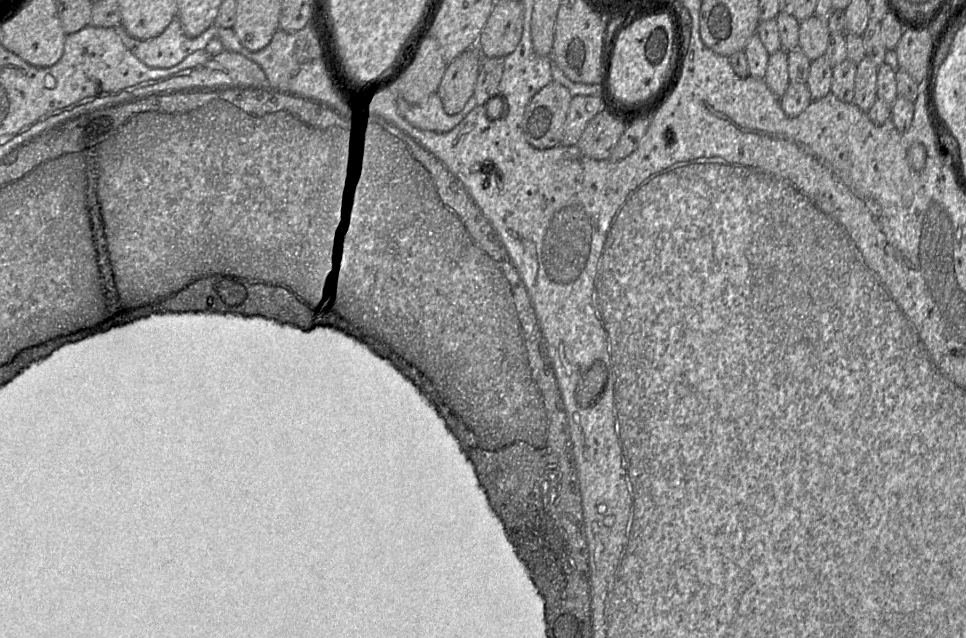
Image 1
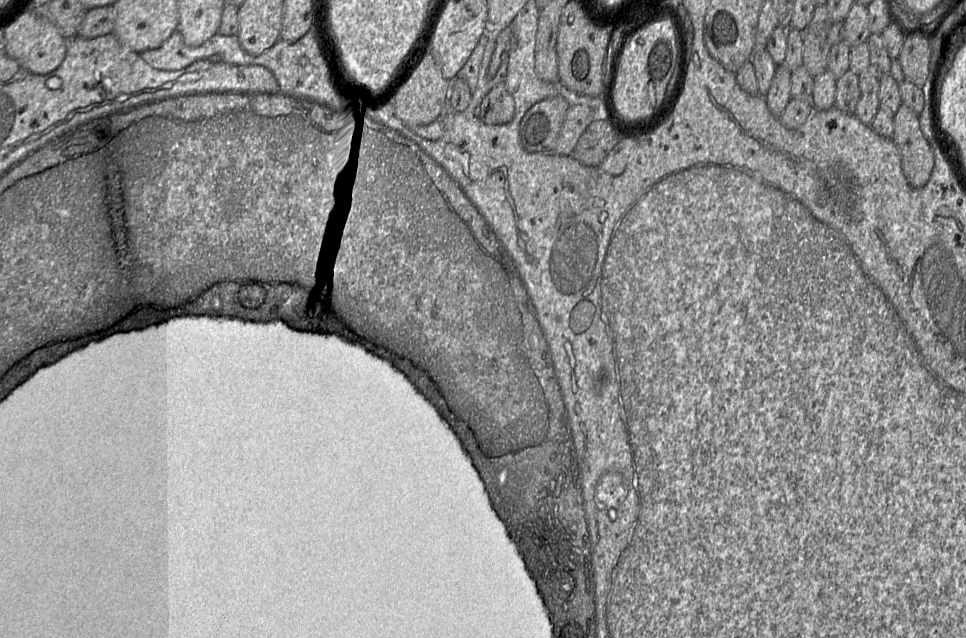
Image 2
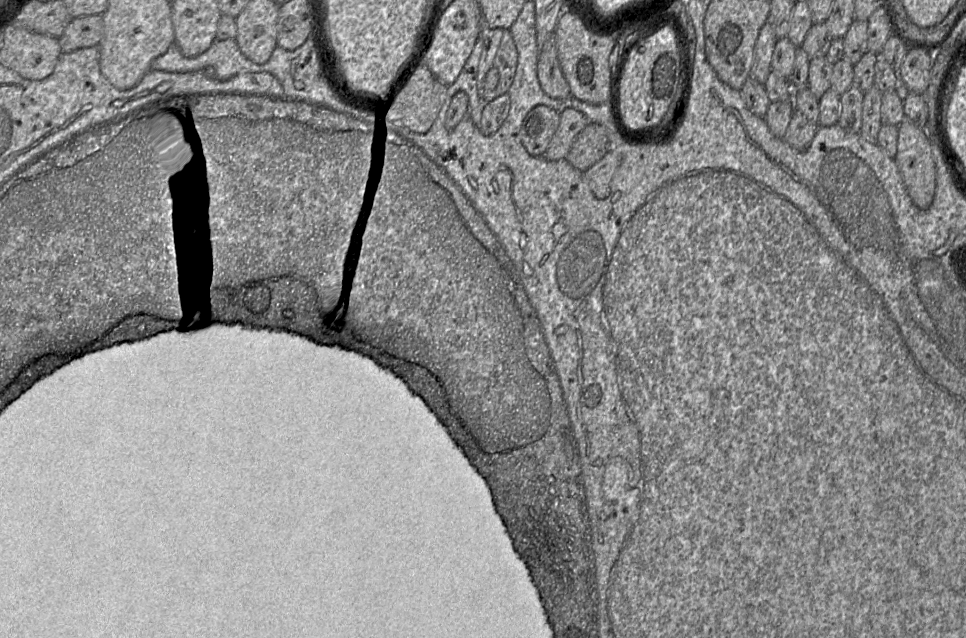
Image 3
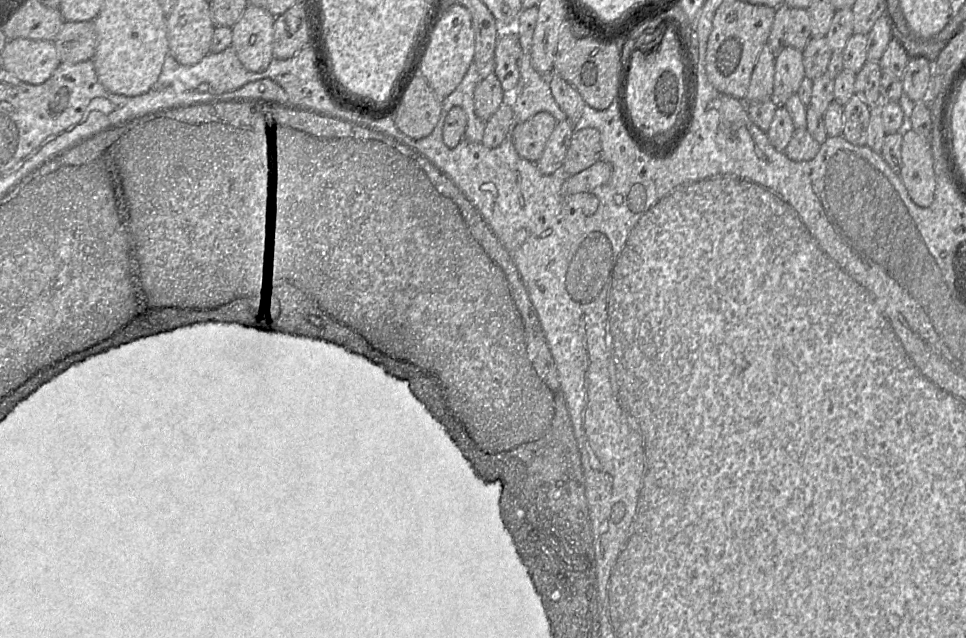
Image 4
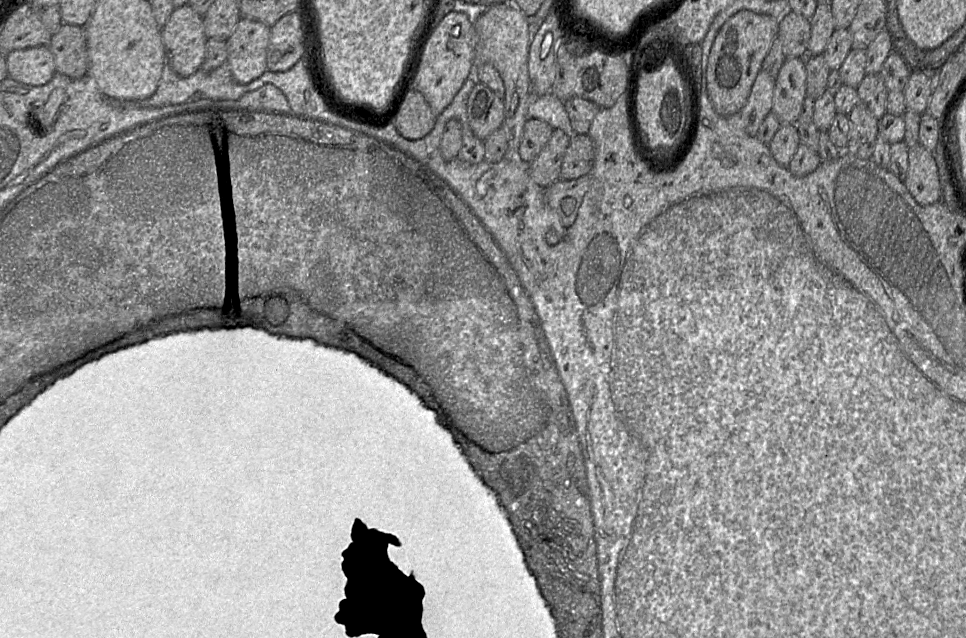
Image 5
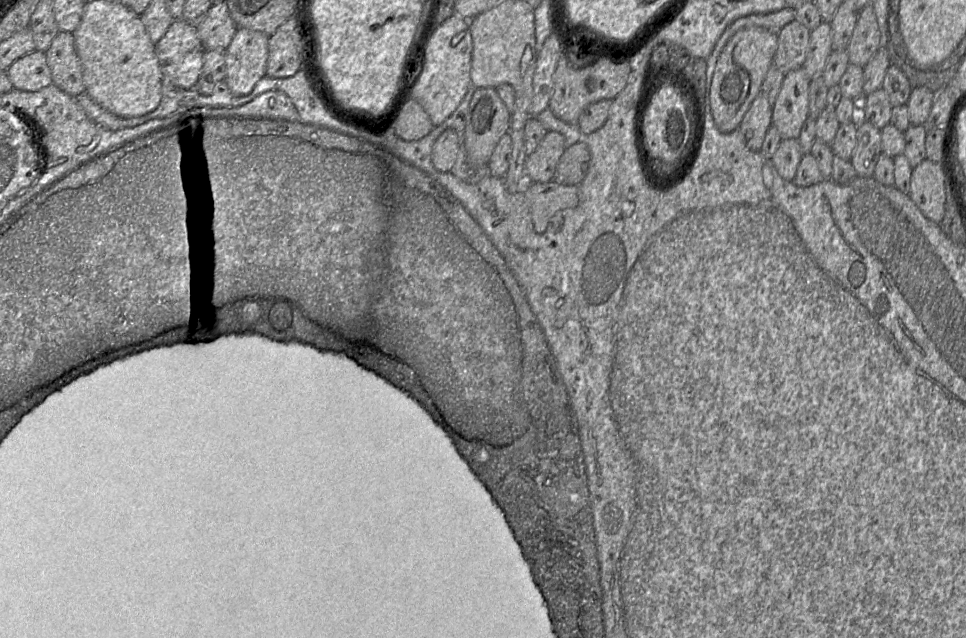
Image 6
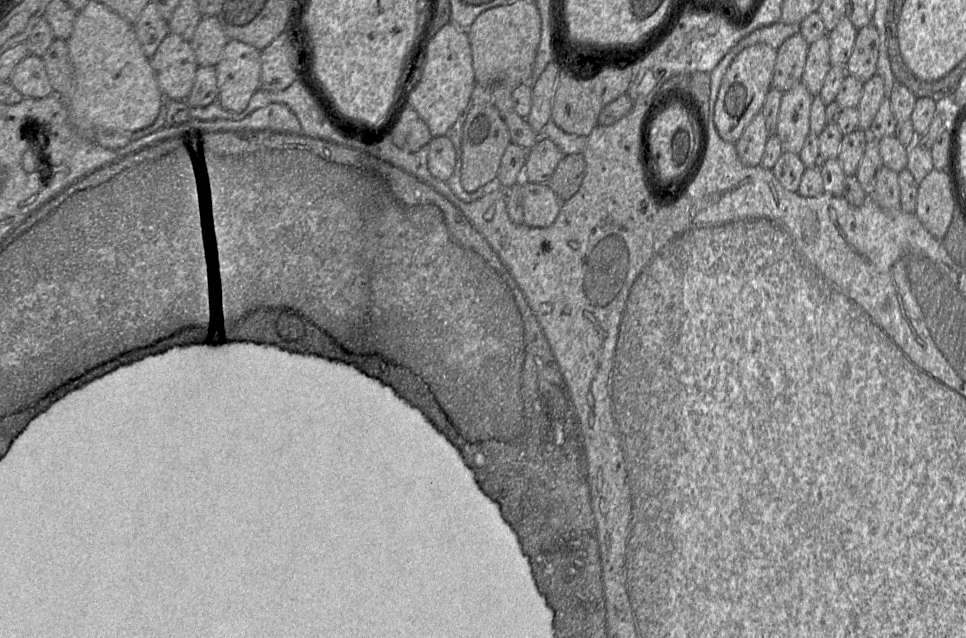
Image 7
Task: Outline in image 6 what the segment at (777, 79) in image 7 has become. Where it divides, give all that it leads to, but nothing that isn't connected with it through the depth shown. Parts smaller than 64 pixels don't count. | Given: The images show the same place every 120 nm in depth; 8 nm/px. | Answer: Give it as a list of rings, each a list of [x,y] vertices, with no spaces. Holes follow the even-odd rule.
[[[796,19],[777,33],[777,48],[773,64],[784,75],[802,67],[808,51],[810,30]]]

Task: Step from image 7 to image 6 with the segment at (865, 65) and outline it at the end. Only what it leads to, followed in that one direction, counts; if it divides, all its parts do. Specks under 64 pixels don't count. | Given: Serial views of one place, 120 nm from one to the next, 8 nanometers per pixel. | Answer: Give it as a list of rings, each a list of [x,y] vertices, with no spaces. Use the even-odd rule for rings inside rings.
[[[872,4],[863,8],[846,48],[849,63],[864,67],[880,48],[881,33]]]

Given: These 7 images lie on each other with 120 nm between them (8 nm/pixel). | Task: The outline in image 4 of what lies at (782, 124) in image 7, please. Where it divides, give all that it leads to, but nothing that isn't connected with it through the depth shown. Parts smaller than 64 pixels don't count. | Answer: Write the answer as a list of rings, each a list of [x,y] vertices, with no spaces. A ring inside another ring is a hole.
[[[785,46],[775,58],[772,99],[778,106],[797,94],[802,79],[805,77],[802,51]]]

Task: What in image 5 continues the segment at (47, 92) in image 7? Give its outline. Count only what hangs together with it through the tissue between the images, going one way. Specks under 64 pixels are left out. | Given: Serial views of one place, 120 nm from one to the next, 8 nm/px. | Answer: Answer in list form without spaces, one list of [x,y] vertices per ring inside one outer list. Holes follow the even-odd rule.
[[[47,45],[14,50],[6,55],[6,64],[9,77],[30,86],[45,85],[56,73]]]

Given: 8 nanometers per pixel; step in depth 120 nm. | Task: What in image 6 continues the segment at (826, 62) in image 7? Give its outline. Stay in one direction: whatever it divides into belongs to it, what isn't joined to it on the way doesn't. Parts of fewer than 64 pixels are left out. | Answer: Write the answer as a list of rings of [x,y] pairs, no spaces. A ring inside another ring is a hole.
[[[823,21],[810,31],[808,51],[802,68],[810,77],[822,74],[826,60],[832,51],[830,23]]]

